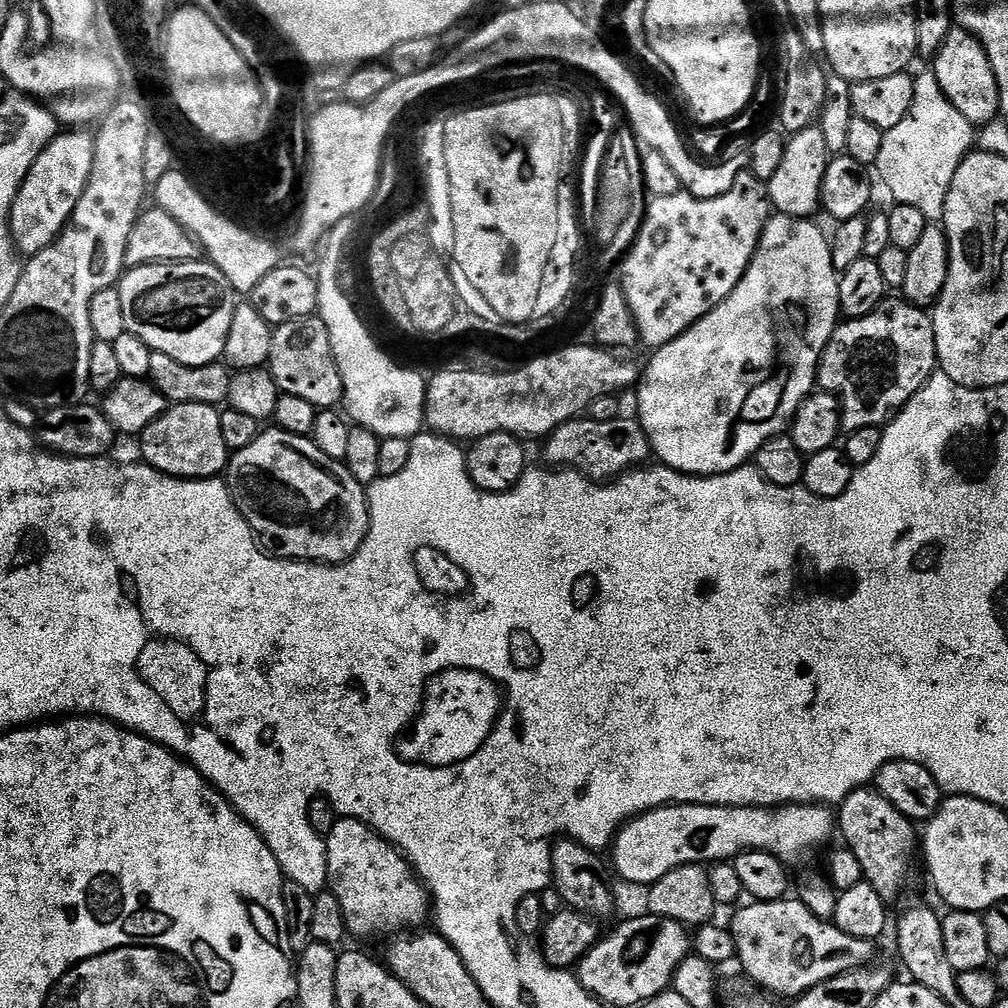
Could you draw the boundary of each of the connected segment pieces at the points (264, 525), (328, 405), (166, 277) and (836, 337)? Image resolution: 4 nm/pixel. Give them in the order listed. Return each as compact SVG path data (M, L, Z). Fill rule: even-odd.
M268 427L250 446L229 455L226 483L236 509L271 555L281 560L343 564L360 549L368 533L365 485L352 477L347 464L322 454L309 437Z
M319 314L291 320L273 331L267 367L281 393L306 398L306 402L318 410L335 409L344 399L343 382L330 346L329 331Z
M189 260L183 264L143 264L127 269L121 275L118 287L126 332L134 334L134 338L142 338L151 352L167 354L169 358L174 358L174 362L182 362L186 366L215 364L223 357L238 296L232 291L230 282L226 282L226 274L222 274L222 270L215 268L211 262Z
M885 298L870 314L837 323L820 359L818 384L840 401L840 423L850 433L887 425L937 368L931 315L903 298Z

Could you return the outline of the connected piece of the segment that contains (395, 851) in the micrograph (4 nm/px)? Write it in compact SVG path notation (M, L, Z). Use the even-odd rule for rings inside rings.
M351 818L337 819L334 830L330 830L330 834L326 837L326 843L328 845L328 882L327 887L338 898L338 902L342 906L342 914L346 918L348 923L348 931L354 937L356 936L384 936L387 932L391 934L404 934L409 930L420 930L425 927L424 924L429 923L430 920L430 897L428 895L427 888L424 887L424 883L421 882L419 876L412 871L411 864L404 858L403 852L394 844L389 844L384 837L379 836L375 830L368 824L364 824L360 820L353 820Z

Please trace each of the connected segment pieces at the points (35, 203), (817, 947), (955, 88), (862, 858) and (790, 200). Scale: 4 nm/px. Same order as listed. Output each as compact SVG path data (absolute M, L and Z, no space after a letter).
M64 130L44 147L42 154L38 154L14 198L12 213L8 215L12 242L21 257L31 258L46 250L66 227L74 206L78 206L78 198L82 198L82 190L86 190L95 153L96 141L91 131Z
M785 898L774 902L748 902L737 907L732 916L730 933L735 948L735 959L740 960L739 971L748 979L764 989L773 997L788 996L795 998L808 992L814 986L826 982L830 978L838 978L838 974L846 974L855 968L866 968L873 963L872 955L877 945L871 940L854 938L842 930L834 922L818 918L804 905L803 899Z
M953 27L952 33L946 38L942 50L934 58L934 71L938 78L938 86L942 86L942 94L974 126L989 124L1000 116L1000 91L998 90L998 78L994 78L994 66L990 66L990 58L978 42L965 30L965 28Z
M865 786L854 790L840 801L838 805L838 832L844 835L847 851L858 858L861 877L886 901L893 902L904 892L904 883L908 880L908 871L912 868L912 855L918 852L918 832L915 832L913 821L904 817L882 793L876 791L875 787Z
M820 126L791 133L787 137L778 170L774 170L774 174L766 182L771 207L781 216L793 216L803 220L815 217L815 212L819 213L822 208L820 195L829 159L828 136Z

